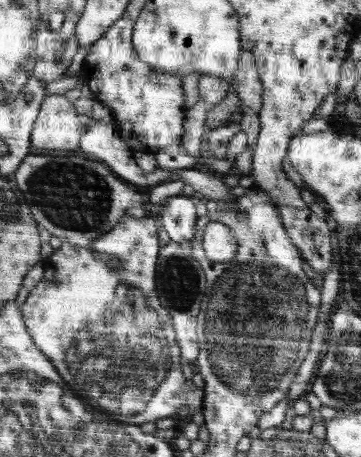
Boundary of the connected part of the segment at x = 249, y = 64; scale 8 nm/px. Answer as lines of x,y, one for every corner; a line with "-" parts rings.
242,49
238,73
231,82
233,90
243,99
244,106
249,106
253,112
259,112
263,98
263,83
256,70
255,58
251,52

